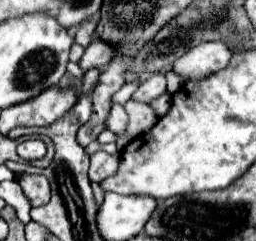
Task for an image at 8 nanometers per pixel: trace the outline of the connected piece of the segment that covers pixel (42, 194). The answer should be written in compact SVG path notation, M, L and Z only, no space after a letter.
M22 173L22 175L18 175L18 183L20 183L20 187L22 187L22 191L28 197L28 201L30 201L32 207L48 203L50 185L48 185L48 181L46 181L44 175Z

